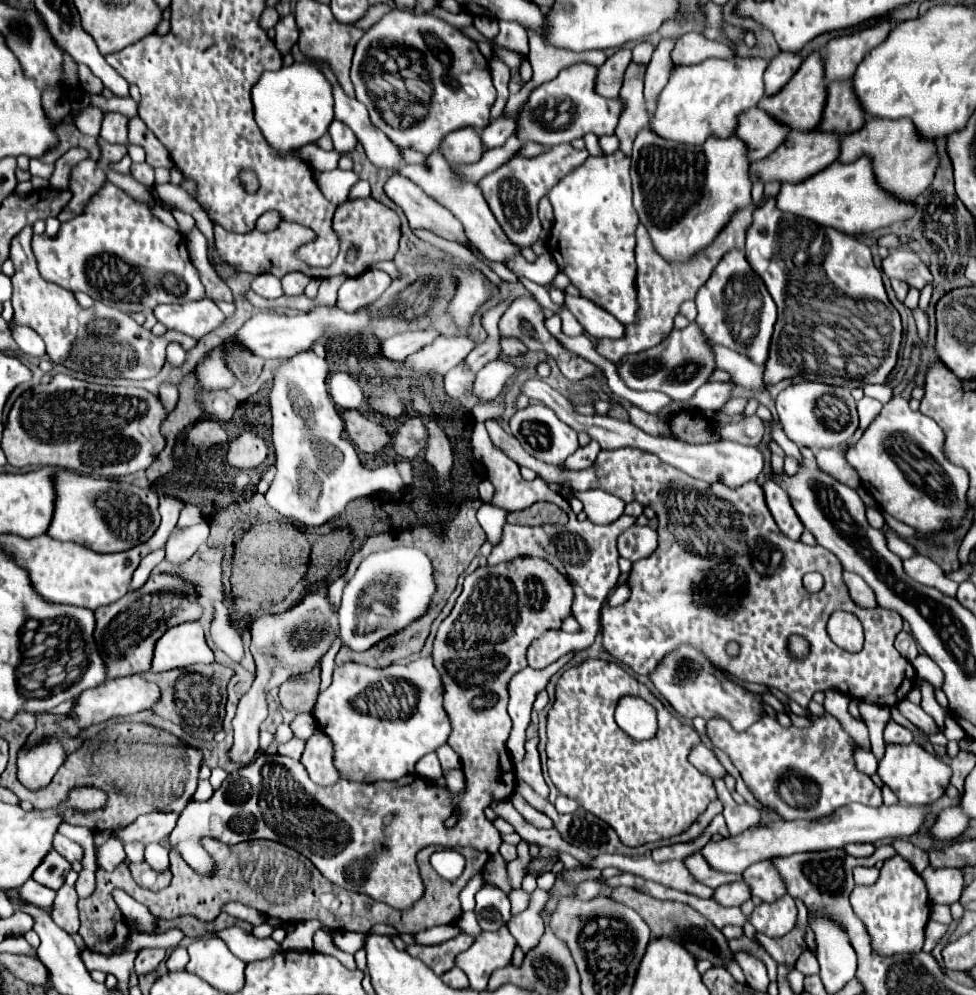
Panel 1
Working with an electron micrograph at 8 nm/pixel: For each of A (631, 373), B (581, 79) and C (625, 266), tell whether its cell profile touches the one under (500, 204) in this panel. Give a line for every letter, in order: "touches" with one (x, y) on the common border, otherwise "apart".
A: apart
B: touches (557, 145)
C: touches (567, 175)

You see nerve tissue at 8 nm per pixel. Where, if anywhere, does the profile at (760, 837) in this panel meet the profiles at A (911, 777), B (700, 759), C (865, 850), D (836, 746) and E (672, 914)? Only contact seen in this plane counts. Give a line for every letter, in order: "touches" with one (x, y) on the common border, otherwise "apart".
A: touches (909, 805)
B: apart
C: touches (857, 843)
D: touches (834, 811)
E: apart

